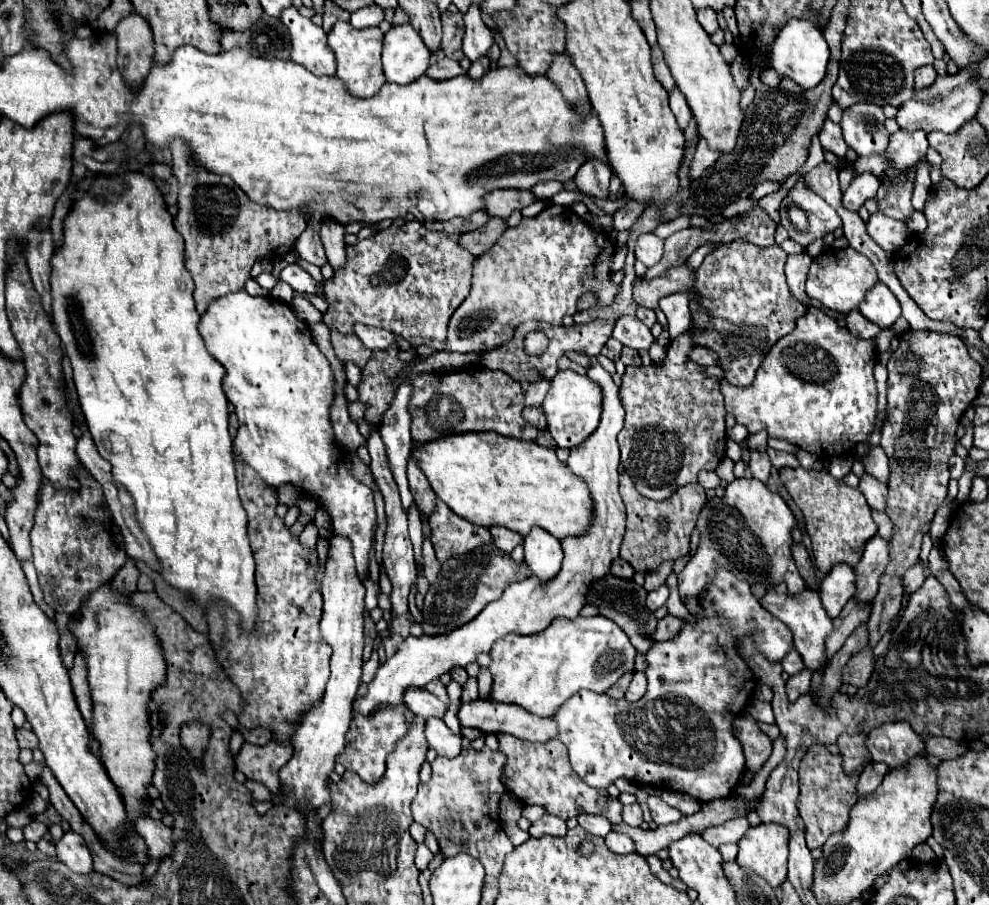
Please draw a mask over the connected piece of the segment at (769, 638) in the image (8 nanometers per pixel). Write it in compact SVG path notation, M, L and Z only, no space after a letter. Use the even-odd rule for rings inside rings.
M718 569L718 575L698 601L704 607L706 617L696 619L696 623L686 623L674 639L656 643L648 651L648 691L640 701L618 701L610 699L608 695L582 689L572 695L552 717L558 723L558 741L568 747L572 769L590 787L602 789L624 777L636 785L674 789L698 799L700 803L708 803L714 799L728 799L742 779L744 753L728 723L732 723L734 715L738 715L744 705L748 705L756 683L752 671L740 659L736 643L752 635L758 651L762 651L770 661L782 661L782 657L792 649L792 633L780 619L762 607L746 581L736 579L726 569Z

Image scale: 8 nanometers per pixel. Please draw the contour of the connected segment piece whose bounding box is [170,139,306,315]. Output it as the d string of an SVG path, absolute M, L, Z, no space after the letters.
M178 139L170 143L170 151L174 161L172 171L180 183L174 227L186 241L186 269L196 283L196 309L204 315L214 299L244 291L244 283L250 279L250 269L256 259L273 256L280 245L281 257L292 251L298 235L306 229L306 221L298 211L280 213L250 201L230 177L220 177L198 167Z

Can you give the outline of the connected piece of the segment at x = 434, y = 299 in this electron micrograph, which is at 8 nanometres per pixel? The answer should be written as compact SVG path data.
M410 221L404 227L392 225L370 239L358 241L352 247L348 245L346 253L348 261L344 269L336 271L332 281L326 281L326 297L330 307L324 313L322 321L328 327L338 329L340 333L354 333L354 325L364 323L390 329L414 347L430 345L436 347L436 351L444 349L448 319L470 293L472 265L476 259L474 255L470 255L470 251L458 247L458 237L428 233L420 221Z

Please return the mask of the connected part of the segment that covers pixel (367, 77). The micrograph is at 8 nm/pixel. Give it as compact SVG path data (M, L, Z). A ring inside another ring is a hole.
M336 23L328 33L328 45L336 55L336 77L346 83L346 89L356 97L372 97L384 83L380 53L382 53L382 31L378 27L354 29L350 23Z

